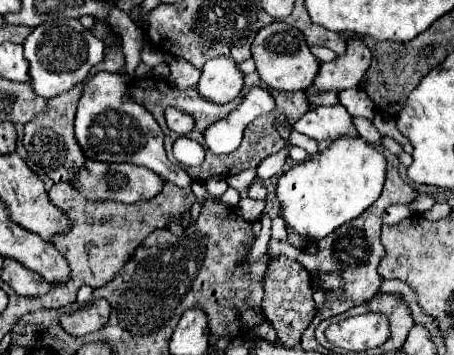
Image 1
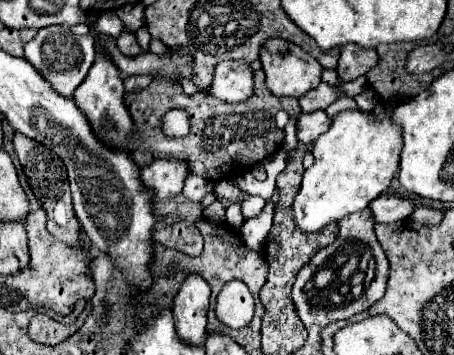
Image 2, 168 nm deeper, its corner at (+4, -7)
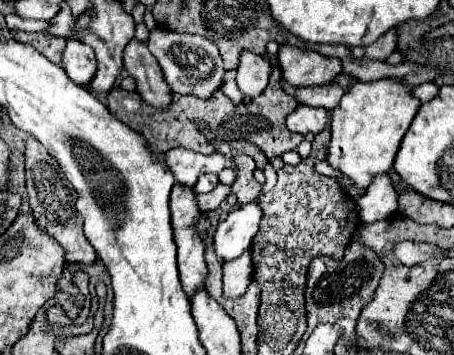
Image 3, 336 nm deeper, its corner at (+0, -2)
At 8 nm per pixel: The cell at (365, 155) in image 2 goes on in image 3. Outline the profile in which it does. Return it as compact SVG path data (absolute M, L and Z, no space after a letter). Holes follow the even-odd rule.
M378 79L376 83L358 81L344 93L330 119L332 139L328 145L328 163L354 181L354 187L346 189L352 199L358 199L360 191L370 185L376 173L380 175L392 169L400 141L420 105L420 99L412 95L412 87L406 87L400 79Z

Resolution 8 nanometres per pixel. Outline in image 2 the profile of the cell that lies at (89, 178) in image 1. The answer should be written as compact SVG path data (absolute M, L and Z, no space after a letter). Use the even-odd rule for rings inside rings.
M154 160L150 166L140 170L142 184L154 194L154 200L168 200L182 192L188 170L180 160Z

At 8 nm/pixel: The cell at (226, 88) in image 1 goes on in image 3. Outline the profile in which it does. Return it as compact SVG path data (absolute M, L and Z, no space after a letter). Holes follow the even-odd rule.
M244 51L244 55L240 57L240 65L238 65L236 71L238 71L238 75L236 75L238 89L248 99L256 99L266 89L270 73L272 73L272 67L270 67L268 59L260 57L256 53Z

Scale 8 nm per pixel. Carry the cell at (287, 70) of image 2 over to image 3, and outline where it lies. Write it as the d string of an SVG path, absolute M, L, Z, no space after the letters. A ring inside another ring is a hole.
M282 45L278 51L282 77L294 87L312 87L330 83L342 73L338 57L324 57L310 49Z

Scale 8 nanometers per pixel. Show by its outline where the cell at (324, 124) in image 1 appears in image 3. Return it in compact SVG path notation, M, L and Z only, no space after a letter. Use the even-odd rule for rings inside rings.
M298 105L298 109L294 109L288 119L286 119L286 127L292 133L320 133L326 125L330 123L328 119L328 111L322 107L304 107Z

